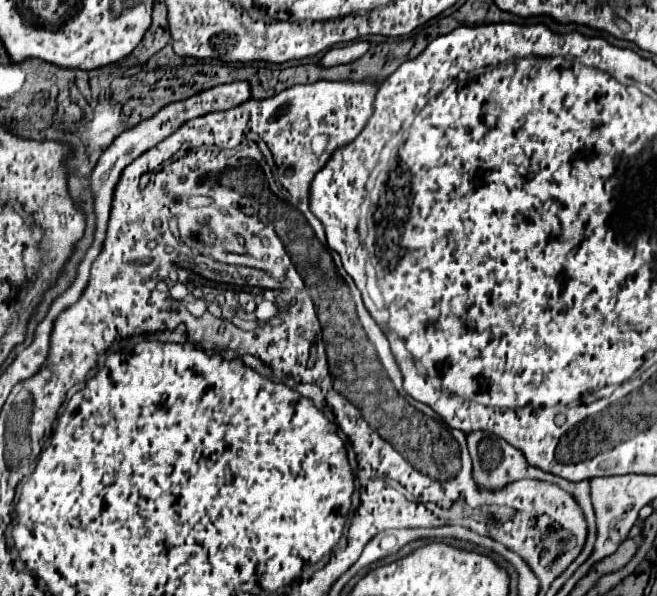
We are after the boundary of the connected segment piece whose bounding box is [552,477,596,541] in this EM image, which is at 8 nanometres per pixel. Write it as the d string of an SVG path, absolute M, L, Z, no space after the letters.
M552 477L552 483L556 483L558 487L564 487L566 491L572 491L572 495L576 495L576 501L580 503L586 519L588 519L588 537L590 541L596 541L596 513L592 507L592 499L590 499L590 481L566 481L562 477Z

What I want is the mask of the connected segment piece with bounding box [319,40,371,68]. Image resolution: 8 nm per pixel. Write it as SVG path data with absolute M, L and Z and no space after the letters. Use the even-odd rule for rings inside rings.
M360 40L357 43L344 48L331 49L323 56L319 65L324 68L348 63L364 55L370 46L370 42Z

